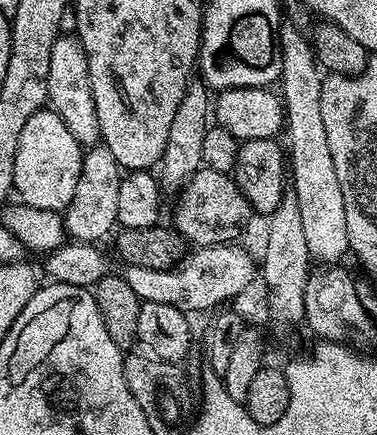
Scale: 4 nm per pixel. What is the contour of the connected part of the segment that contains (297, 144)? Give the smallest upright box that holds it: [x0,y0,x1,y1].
[278,22,349,266]

